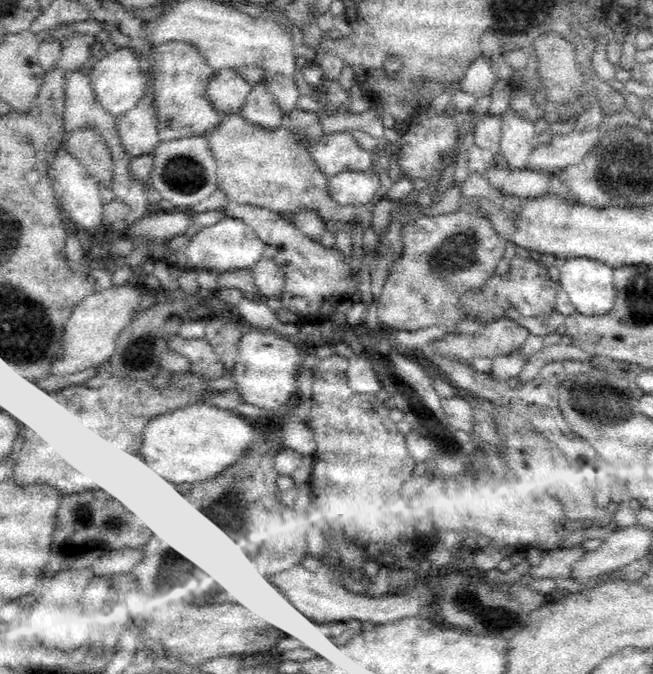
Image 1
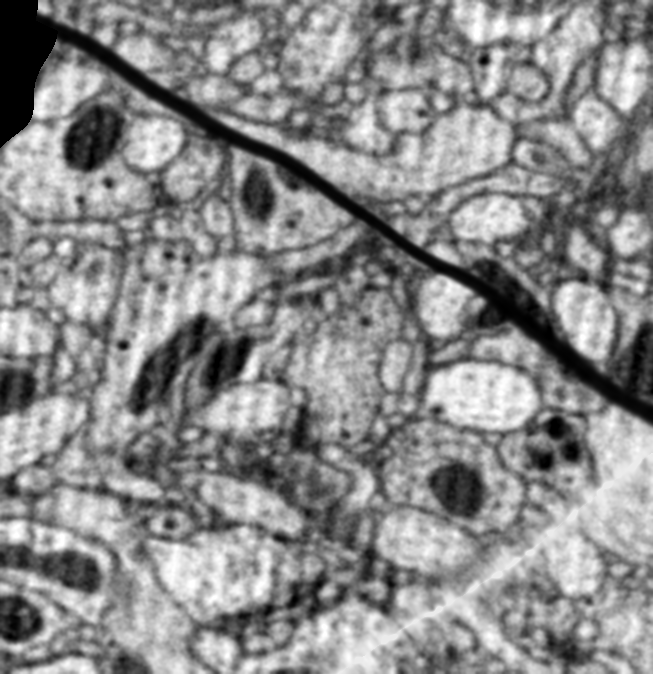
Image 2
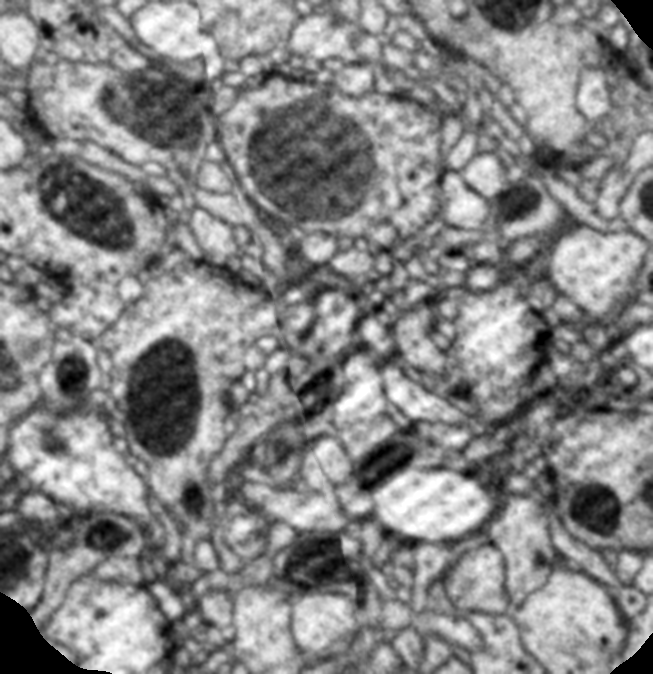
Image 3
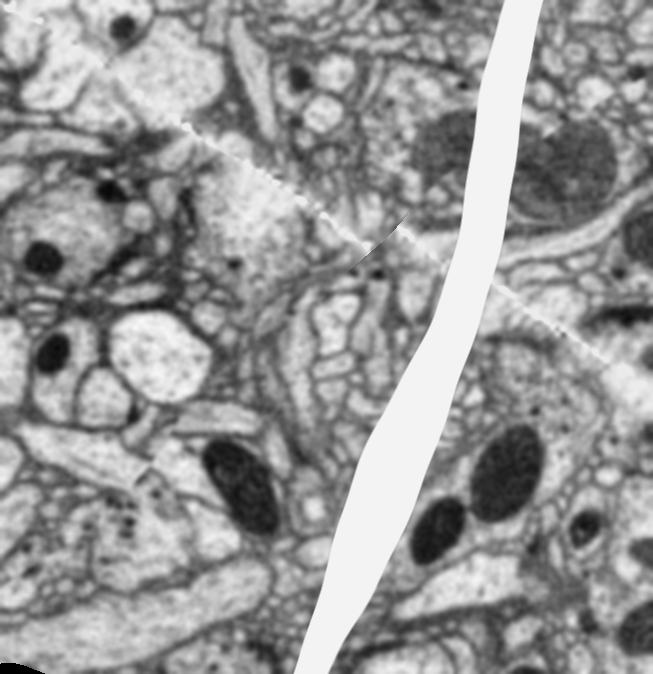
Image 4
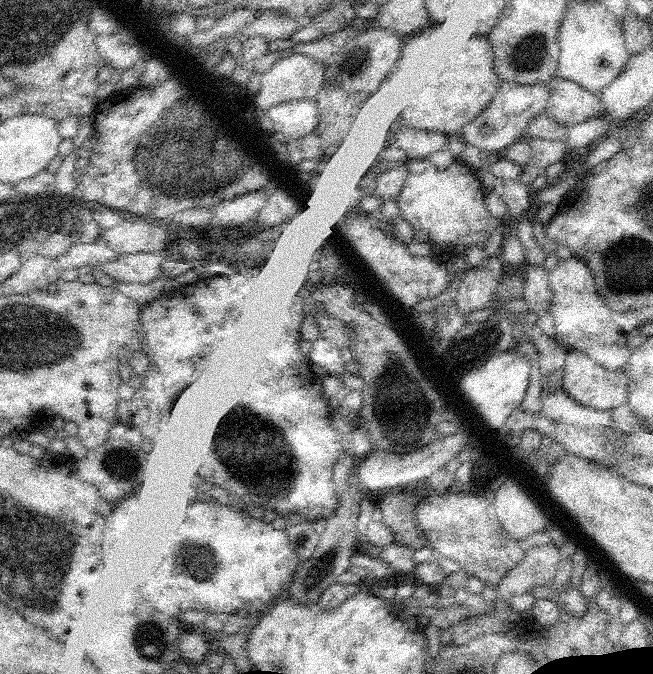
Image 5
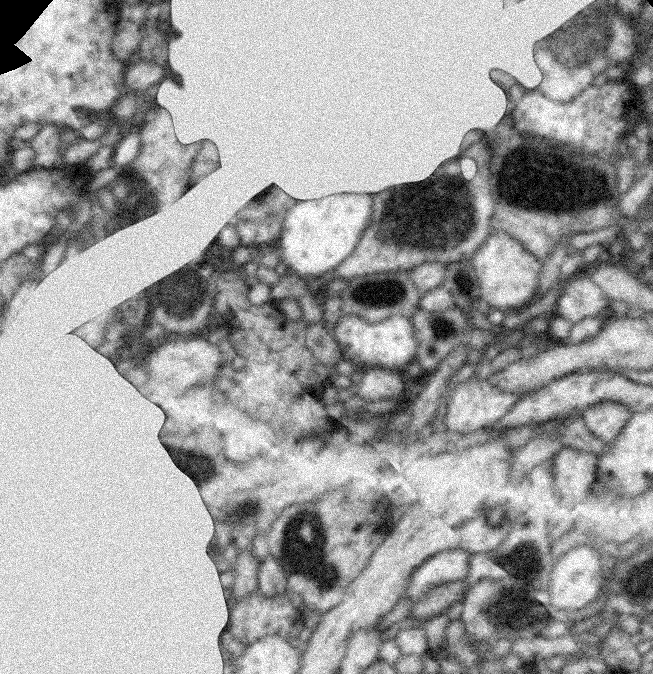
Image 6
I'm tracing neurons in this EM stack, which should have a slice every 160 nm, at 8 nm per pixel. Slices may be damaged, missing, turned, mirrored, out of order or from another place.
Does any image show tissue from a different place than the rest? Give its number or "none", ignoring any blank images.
none

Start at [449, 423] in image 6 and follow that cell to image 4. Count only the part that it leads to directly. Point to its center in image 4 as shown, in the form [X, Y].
[253, 231]

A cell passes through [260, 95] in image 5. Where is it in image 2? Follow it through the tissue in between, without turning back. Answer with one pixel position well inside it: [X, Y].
[409, 110]

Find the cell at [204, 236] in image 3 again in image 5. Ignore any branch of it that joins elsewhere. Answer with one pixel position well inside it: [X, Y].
[139, 267]

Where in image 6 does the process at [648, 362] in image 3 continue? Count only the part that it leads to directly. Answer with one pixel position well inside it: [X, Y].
[605, 423]

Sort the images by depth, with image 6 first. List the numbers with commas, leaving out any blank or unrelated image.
6, 2, 1, 5, 3, 4

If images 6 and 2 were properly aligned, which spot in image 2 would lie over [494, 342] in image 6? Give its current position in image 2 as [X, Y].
[530, 248]

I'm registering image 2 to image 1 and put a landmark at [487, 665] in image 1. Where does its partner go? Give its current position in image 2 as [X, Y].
[178, 571]

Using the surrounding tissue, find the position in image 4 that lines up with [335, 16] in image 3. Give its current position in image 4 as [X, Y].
[585, 51]

